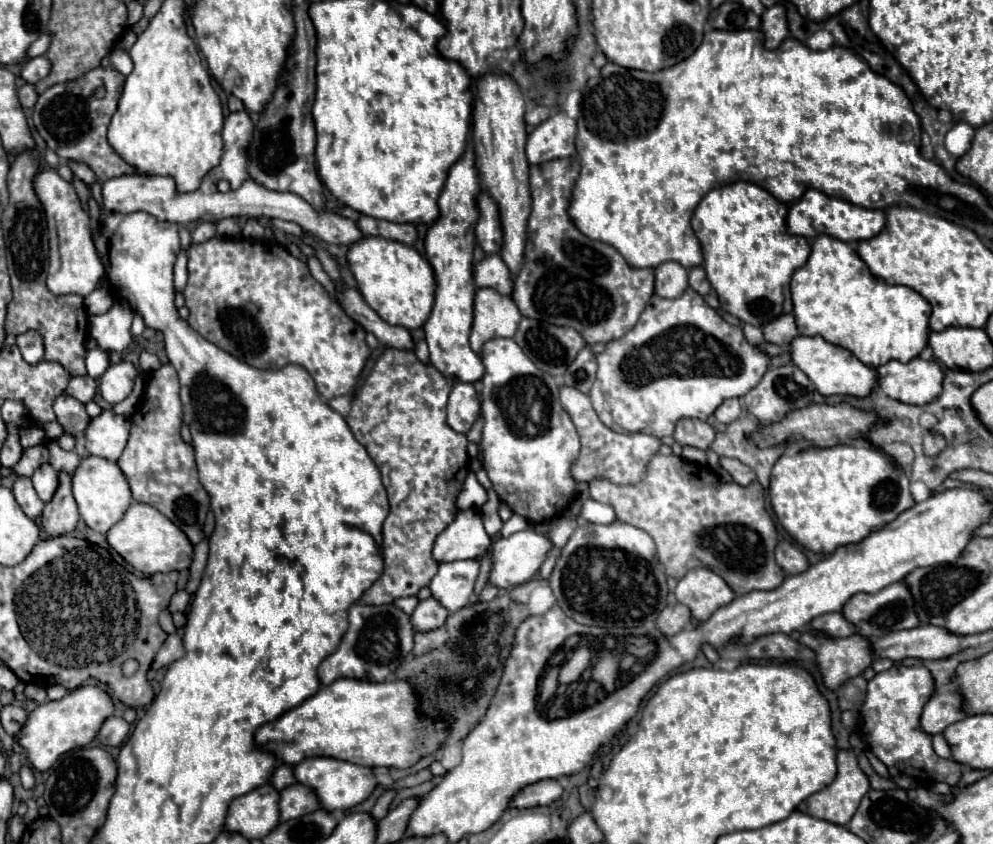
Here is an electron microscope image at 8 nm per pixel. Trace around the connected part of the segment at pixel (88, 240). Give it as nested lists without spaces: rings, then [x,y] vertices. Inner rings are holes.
[[[44,165],[42,171],[34,179],[34,189],[46,209],[46,221],[49,235],[48,277],[46,285],[54,295],[82,295],[92,293],[104,275],[104,267],[96,255],[92,235],[90,235],[90,219],[84,213],[80,199],[72,187],[72,183],[64,181],[56,169]]]

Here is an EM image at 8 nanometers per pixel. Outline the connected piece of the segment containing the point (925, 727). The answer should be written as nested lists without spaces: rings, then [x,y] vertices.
[[[948,691],[942,695],[932,695],[922,709],[920,727],[928,735],[942,733],[948,725],[964,719],[966,713],[962,711],[962,697],[956,691]]]

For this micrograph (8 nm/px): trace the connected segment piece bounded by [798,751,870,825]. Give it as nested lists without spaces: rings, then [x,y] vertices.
[[[838,751],[836,765],[838,765],[836,779],[828,787],[824,787],[822,791],[804,799],[798,805],[798,809],[802,813],[808,813],[808,815],[816,817],[816,819],[824,819],[824,821],[830,821],[830,823],[836,823],[836,825],[848,825],[848,821],[852,819],[852,815],[858,809],[860,799],[870,791],[870,783],[868,783],[868,777],[864,775],[864,771],[860,769],[858,761],[856,761],[856,755],[852,751]]]

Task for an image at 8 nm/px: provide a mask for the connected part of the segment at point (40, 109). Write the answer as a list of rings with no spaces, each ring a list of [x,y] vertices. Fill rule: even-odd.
[[[94,69],[88,75],[82,75],[80,79],[54,85],[46,93],[38,97],[38,103],[34,107],[34,125],[40,137],[44,137],[46,145],[58,153],[60,159],[74,159],[86,163],[100,181],[120,177],[126,173],[134,173],[134,169],[120,159],[120,155],[110,147],[106,139],[106,129],[110,125],[110,119],[116,111],[122,87],[124,87],[124,75],[108,69]],[[96,87],[104,87],[106,93],[100,99],[92,97],[92,91]]]

